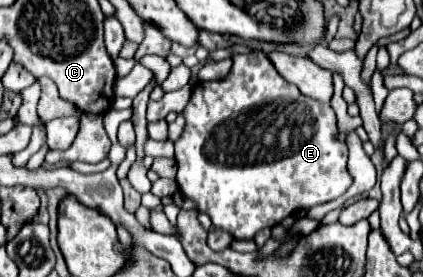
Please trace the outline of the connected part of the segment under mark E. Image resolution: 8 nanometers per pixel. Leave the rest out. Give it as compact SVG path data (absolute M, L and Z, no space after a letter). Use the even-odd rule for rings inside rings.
M264 52L234 54L232 60L234 60L234 64L232 64L232 70L228 76L214 80L214 82L198 82L192 90L190 102L182 112L182 116L186 120L184 130L182 130L180 138L174 142L176 164L178 164L176 182L178 182L178 188L182 190L182 194L198 206L198 212L206 212L212 218L212 224L216 228L232 232L234 238L254 238L260 230L280 224L286 216L290 216L296 210L308 210L316 204L324 204L324 202L330 202L330 200L342 196L350 188L352 176L346 168L348 146L336 140L336 116L334 116L334 110L330 108L330 104L322 104L318 100L310 100L308 96L302 96L302 92L298 92L298 88L294 84L290 88L290 84L276 72L274 64L270 64L270 58Z

